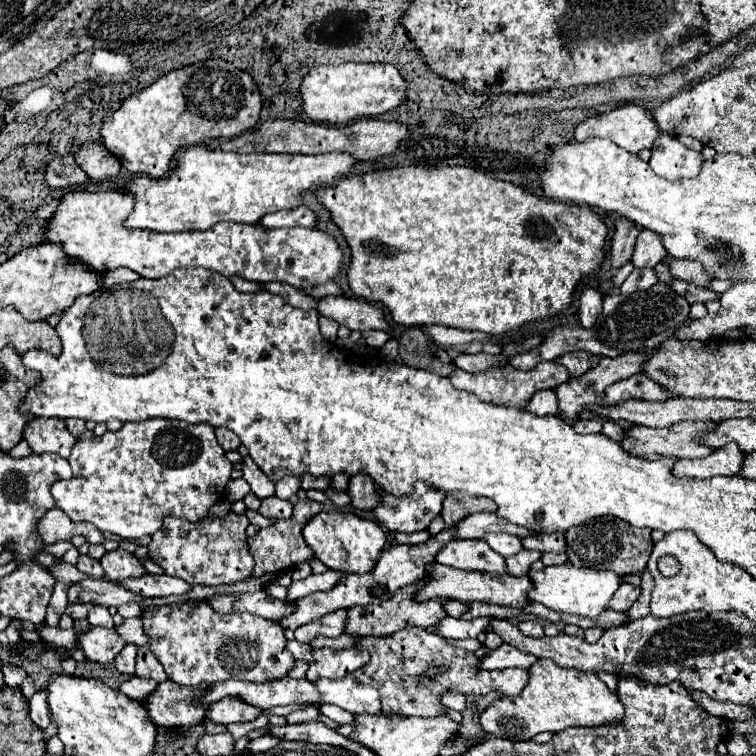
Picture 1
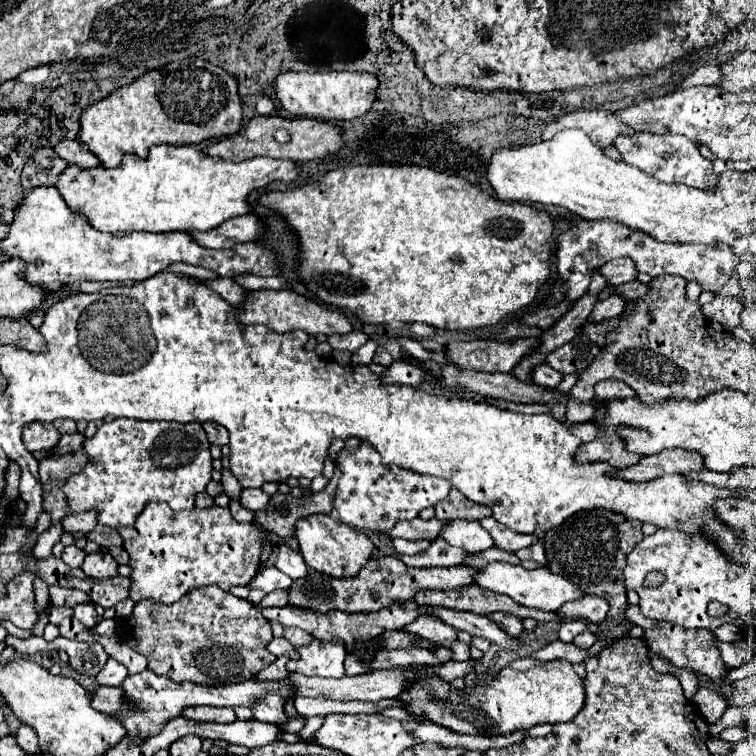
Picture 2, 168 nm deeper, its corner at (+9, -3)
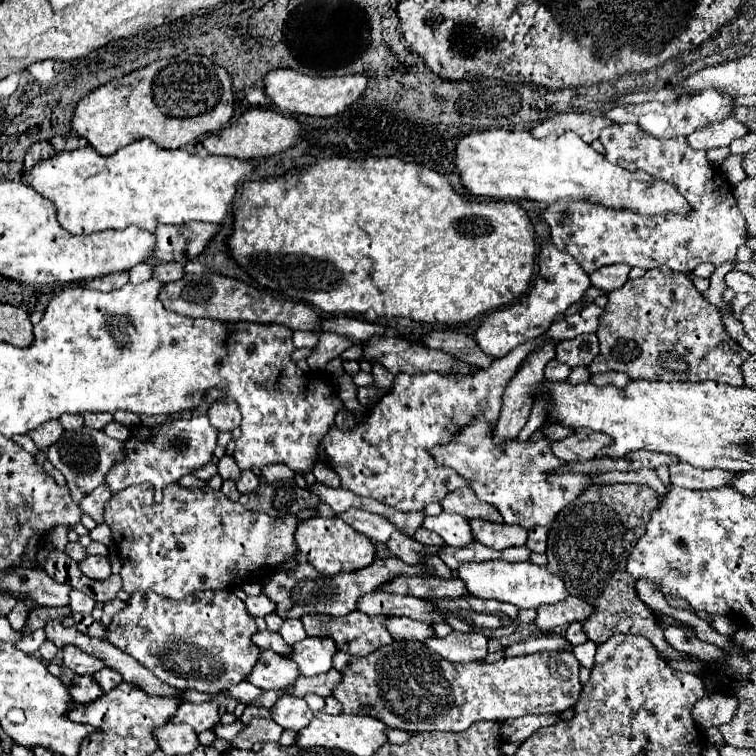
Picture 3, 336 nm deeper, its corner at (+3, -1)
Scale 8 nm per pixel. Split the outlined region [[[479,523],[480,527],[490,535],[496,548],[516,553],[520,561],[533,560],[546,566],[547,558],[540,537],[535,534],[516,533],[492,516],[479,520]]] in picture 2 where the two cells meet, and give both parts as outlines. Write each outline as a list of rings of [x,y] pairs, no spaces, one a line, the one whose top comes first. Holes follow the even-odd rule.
[[[492,516],[479,520],[479,523],[480,527],[483,527],[483,530],[490,535],[496,548],[510,553],[516,553],[516,551],[537,543],[540,538],[535,536],[535,534],[516,533],[516,531],[509,529],[506,525],[496,521]]]
[[[541,538],[537,540],[537,543],[516,551],[516,555],[518,555],[520,561],[533,560],[539,562],[542,566],[546,566],[547,558]]]

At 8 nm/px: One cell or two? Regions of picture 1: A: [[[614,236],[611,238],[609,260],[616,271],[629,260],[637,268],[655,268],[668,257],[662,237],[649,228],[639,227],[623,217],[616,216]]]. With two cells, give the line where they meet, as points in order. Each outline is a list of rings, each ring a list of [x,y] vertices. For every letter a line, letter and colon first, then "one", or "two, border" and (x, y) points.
A: two, border (641, 227), (635, 239), (631, 259)

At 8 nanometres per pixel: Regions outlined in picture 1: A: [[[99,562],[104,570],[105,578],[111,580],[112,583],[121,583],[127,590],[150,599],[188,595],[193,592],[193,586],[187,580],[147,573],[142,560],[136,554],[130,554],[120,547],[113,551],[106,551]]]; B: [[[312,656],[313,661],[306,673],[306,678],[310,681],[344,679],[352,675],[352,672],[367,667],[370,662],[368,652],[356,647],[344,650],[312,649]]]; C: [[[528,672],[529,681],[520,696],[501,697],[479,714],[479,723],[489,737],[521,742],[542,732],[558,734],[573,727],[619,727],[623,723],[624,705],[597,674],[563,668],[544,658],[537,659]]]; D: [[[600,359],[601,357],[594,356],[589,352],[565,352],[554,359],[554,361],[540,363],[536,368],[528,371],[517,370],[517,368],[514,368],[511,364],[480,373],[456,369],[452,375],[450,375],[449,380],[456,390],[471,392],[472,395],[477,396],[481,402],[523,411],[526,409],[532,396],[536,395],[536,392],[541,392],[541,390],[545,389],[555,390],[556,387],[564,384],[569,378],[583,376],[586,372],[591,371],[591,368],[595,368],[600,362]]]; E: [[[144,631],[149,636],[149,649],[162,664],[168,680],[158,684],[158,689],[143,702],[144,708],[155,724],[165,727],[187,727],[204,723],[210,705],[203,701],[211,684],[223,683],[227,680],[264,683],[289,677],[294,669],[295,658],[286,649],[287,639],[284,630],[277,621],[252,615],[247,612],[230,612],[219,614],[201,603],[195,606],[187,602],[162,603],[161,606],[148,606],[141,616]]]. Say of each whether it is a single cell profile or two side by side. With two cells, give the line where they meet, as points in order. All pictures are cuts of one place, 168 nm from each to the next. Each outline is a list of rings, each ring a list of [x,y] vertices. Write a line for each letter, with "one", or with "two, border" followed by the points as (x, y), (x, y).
A: two, border (146, 572), (138, 578), (127, 578), (122, 583)
B: one
C: one
D: two, border (552, 361), (563, 365), (570, 377)
E: two, border (169, 679), (184, 686), (194, 686), (202, 682), (210, 685)

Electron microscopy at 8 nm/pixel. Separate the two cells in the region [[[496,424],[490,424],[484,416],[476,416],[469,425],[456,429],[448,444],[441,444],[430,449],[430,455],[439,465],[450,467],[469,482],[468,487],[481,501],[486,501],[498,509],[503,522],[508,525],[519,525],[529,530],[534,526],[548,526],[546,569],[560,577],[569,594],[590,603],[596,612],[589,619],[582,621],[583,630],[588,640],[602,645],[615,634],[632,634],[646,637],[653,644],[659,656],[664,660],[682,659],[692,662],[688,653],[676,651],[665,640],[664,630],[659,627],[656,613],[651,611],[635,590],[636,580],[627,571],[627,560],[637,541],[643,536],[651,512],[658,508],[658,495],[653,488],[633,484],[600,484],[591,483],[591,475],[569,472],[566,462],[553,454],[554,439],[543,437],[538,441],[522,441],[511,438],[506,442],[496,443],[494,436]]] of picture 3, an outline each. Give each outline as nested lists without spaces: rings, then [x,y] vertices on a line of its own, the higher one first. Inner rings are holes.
[[[478,415],[469,425],[456,429],[448,444],[432,447],[430,455],[437,464],[450,467],[464,477],[477,498],[498,509],[505,524],[519,525],[527,530],[534,526],[549,527],[566,505],[586,489],[596,486],[591,483],[591,475],[567,470],[566,462],[553,454],[554,439],[522,441],[511,438],[500,444],[494,436],[495,426]]]
[[[600,484],[586,489],[558,513],[549,526],[546,569],[560,577],[569,594],[590,603],[596,612],[582,621],[588,640],[602,645],[615,634],[646,637],[664,660],[692,662],[688,653],[676,651],[665,640],[656,613],[651,611],[635,590],[636,580],[627,571],[627,560],[643,536],[651,512],[658,508],[658,495],[653,488],[633,484]]]

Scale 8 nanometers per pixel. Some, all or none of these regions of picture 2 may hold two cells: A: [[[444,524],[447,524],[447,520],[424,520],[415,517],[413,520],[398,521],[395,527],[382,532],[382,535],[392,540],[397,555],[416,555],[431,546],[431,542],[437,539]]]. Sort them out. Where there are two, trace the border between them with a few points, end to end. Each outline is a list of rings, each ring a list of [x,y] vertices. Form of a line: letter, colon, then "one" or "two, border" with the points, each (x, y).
A: two, border (392, 540), (395, 537), (411, 540), (424, 538), (430, 542)

